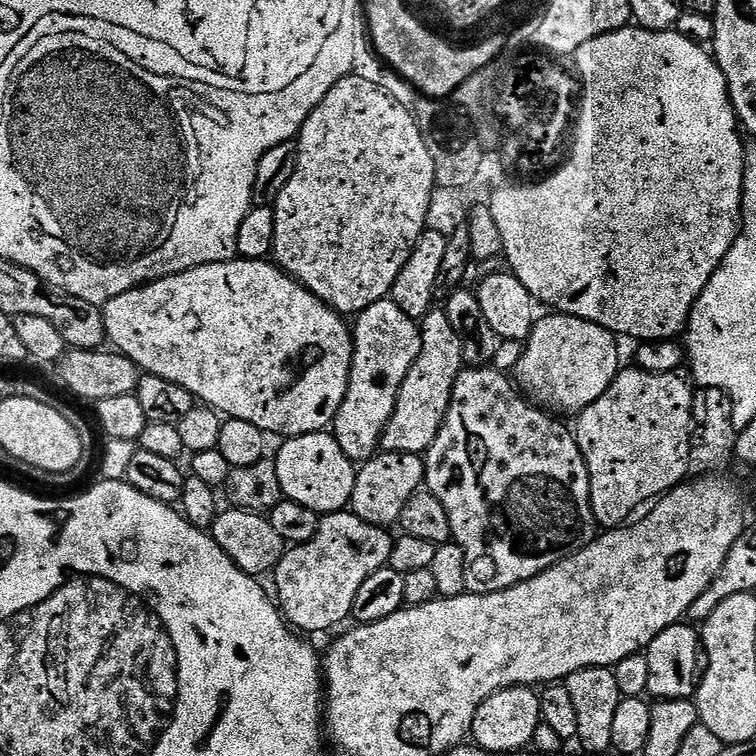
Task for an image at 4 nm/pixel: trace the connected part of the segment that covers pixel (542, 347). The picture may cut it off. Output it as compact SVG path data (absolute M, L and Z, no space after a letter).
M563 314L541 315L532 325L532 332L523 345L524 353L516 364L515 383L521 393L537 408L543 408L552 414L564 414L560 412L573 412L579 414L585 412L614 382L617 372L621 371L620 348L617 337L608 332L602 326L594 322L586 322L577 316Z

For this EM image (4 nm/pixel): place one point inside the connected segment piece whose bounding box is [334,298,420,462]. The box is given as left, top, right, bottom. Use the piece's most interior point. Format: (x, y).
(386, 342)

